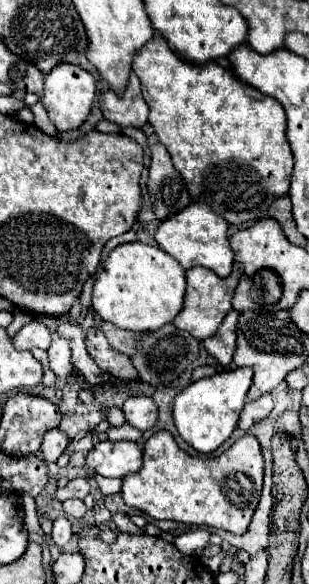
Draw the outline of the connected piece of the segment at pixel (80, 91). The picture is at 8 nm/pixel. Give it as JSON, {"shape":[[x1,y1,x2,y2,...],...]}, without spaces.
{"shape":[[59,64,55,70,45,74,45,94,41,98,51,122,59,132,77,130,89,116,93,100,97,92,97,80,91,72,75,66,75,64]]}

